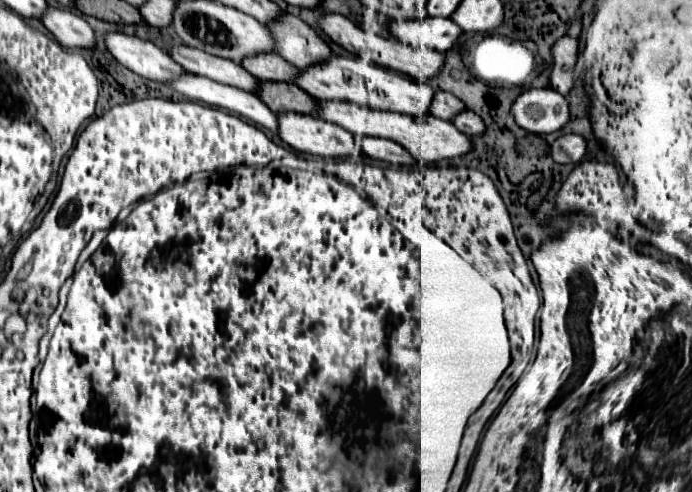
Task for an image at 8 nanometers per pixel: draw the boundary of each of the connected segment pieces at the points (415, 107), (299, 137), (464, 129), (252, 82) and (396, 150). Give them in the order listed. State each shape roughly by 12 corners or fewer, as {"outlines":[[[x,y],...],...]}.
{"outlines":[[[331,55],[293,85],[315,99],[429,115],[433,89]],[[277,115],[277,135],[295,151],[355,155],[355,137],[313,115]],[[461,111],[451,123],[465,135],[485,131],[479,115]],[[187,45],[167,51],[187,73],[255,91],[239,63]],[[357,137],[363,155],[393,165],[417,163],[391,139]]]}

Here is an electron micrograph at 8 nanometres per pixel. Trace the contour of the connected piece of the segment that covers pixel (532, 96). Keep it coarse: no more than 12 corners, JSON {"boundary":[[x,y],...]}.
{"boundary":[[525,89],[511,115],[529,133],[555,133],[569,121],[565,97]]}

